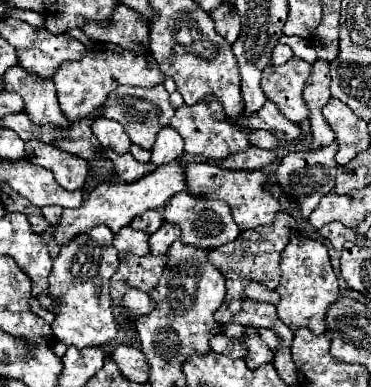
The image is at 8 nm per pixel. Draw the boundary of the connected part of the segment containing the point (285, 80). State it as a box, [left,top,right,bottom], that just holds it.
[262,58,312,124]

